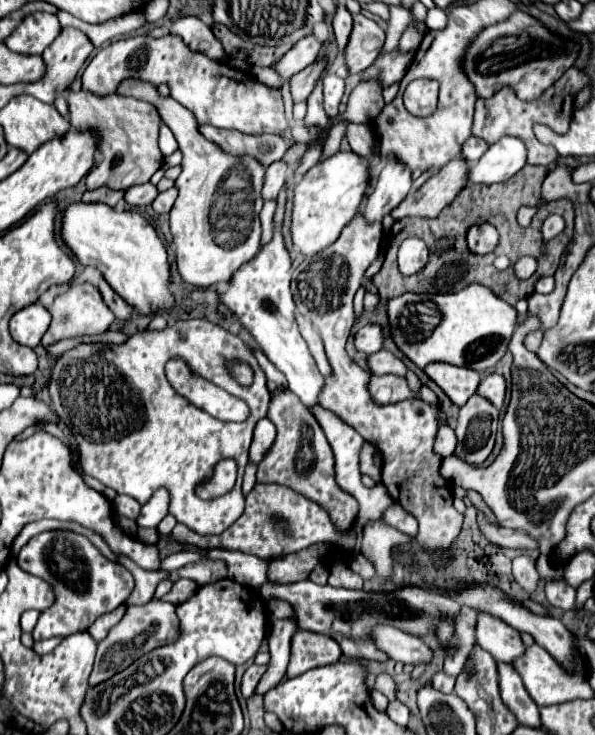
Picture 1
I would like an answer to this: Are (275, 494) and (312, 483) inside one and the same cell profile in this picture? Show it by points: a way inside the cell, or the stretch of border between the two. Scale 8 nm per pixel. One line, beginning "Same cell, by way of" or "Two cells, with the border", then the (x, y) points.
Two cells, with the border (256, 484), (284, 485), (300, 493), (303, 497), (310, 499), (313, 503), (317, 503), (319, 507), (324, 509)

